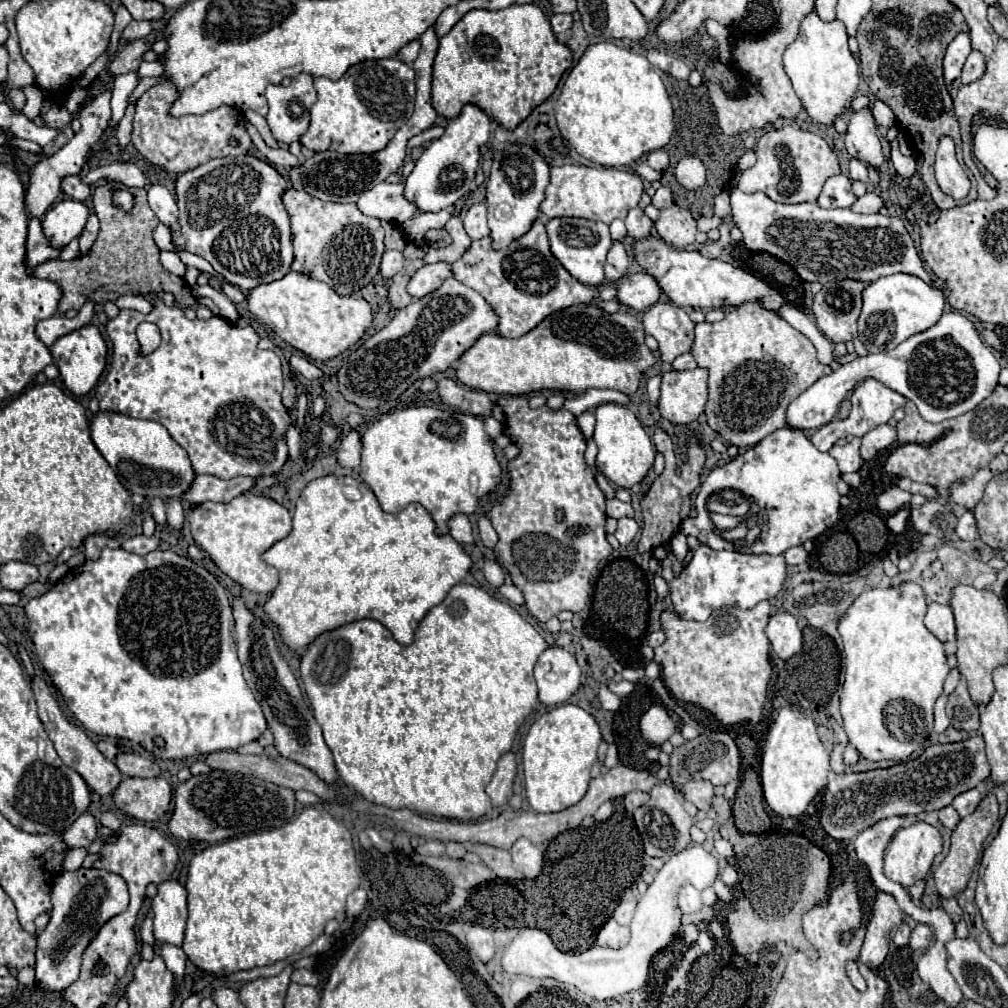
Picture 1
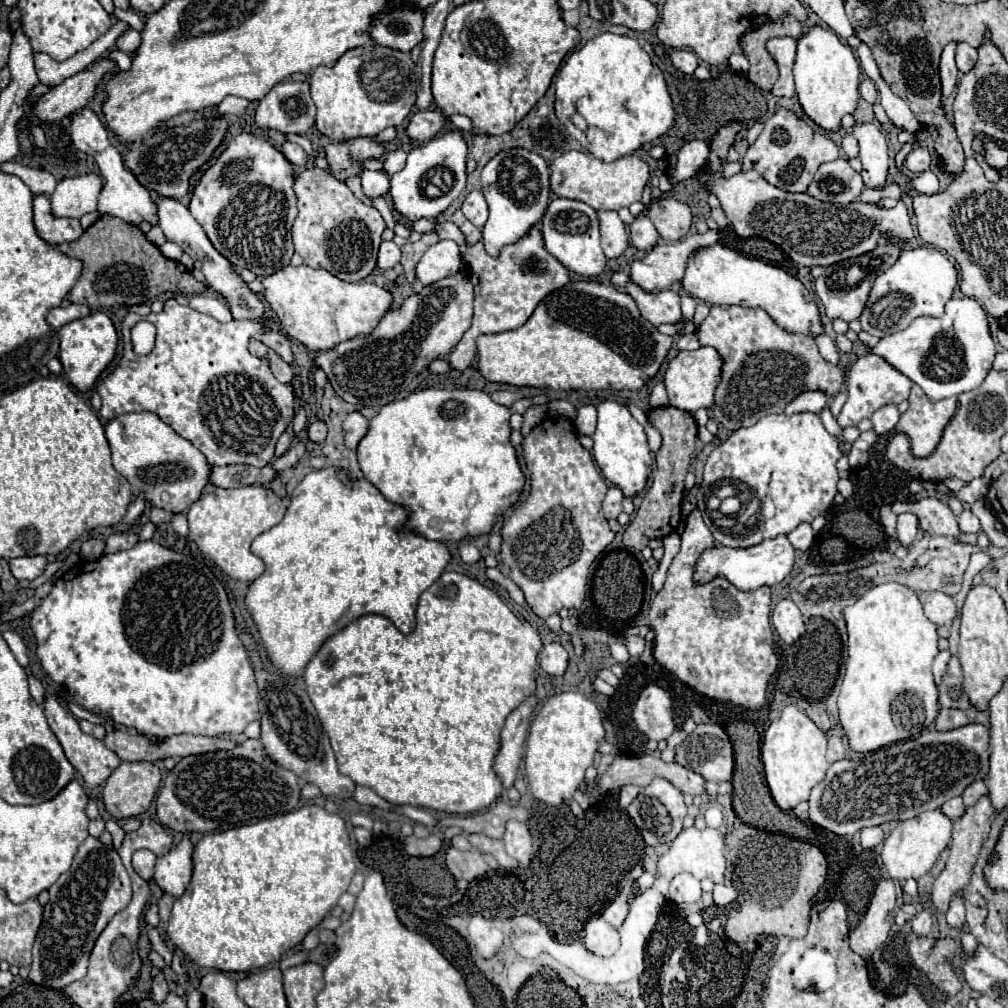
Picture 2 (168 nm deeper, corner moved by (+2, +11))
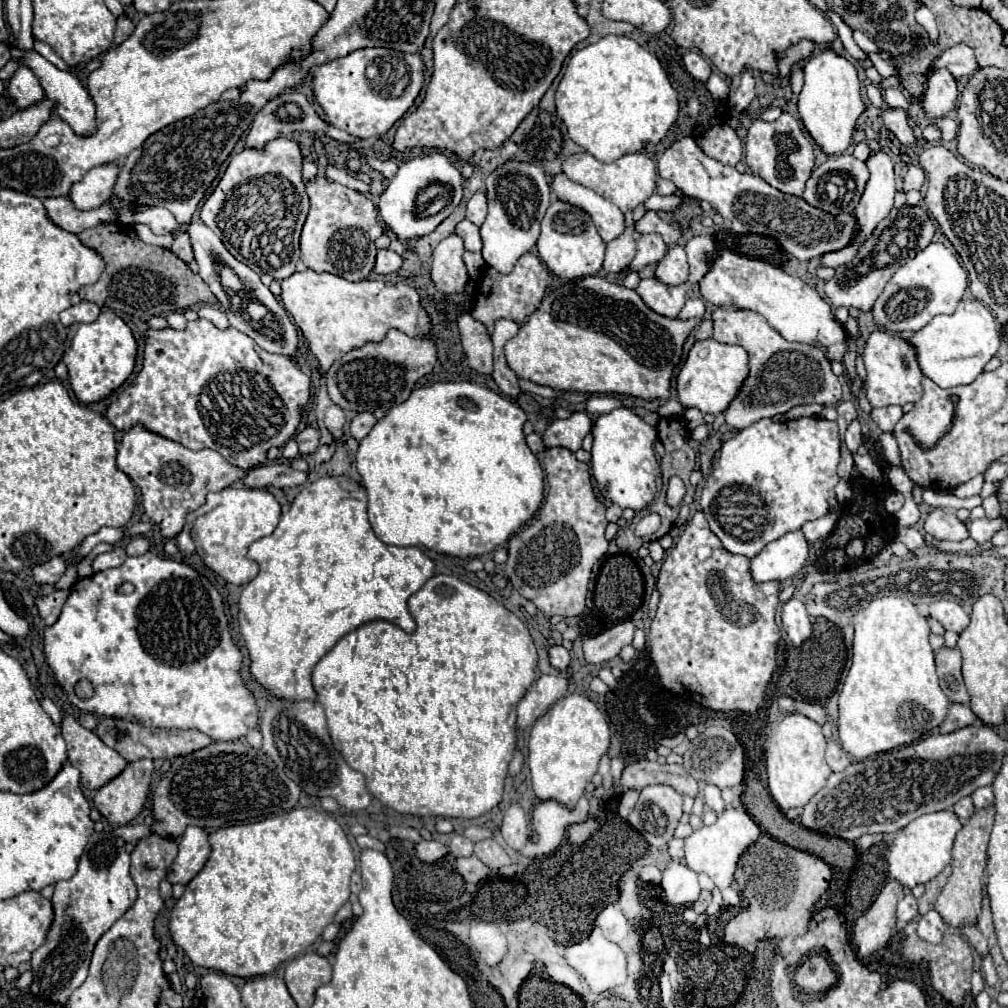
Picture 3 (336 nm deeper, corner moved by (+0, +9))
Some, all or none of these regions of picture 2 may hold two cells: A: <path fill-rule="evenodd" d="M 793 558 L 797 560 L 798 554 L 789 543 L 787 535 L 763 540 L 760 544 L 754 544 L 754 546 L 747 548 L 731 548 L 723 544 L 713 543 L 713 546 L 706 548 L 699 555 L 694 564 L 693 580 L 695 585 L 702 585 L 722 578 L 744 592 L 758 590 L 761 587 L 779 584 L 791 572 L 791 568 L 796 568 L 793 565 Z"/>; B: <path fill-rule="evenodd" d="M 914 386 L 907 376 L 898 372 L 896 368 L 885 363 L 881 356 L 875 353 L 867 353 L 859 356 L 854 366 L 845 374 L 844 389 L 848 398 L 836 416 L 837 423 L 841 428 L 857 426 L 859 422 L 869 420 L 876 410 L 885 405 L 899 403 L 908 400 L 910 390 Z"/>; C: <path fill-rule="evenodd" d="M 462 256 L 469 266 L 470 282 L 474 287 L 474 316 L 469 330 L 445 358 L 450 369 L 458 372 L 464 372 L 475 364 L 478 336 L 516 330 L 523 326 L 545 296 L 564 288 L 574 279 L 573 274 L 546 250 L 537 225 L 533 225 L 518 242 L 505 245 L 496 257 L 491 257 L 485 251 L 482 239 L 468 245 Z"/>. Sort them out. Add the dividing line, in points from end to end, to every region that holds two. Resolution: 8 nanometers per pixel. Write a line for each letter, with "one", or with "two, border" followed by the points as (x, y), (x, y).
A: one
B: one
C: one

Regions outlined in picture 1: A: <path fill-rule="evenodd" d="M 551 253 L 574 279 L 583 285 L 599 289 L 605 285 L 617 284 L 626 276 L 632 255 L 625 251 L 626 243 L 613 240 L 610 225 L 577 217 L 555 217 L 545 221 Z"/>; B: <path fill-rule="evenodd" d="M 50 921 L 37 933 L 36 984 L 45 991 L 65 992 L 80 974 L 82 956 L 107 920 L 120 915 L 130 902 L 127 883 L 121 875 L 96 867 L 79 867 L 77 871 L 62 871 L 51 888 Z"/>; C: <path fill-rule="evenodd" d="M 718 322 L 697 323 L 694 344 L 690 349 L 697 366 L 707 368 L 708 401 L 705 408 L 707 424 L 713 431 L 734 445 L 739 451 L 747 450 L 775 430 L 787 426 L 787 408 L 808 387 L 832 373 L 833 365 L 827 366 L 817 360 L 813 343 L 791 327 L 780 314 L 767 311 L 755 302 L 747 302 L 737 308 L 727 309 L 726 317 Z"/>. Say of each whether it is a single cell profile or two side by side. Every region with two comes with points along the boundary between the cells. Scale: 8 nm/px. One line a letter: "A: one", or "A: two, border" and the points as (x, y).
A: two, border (613, 240), (605, 255), (603, 265), (603, 276), (606, 280)
B: one
C: one

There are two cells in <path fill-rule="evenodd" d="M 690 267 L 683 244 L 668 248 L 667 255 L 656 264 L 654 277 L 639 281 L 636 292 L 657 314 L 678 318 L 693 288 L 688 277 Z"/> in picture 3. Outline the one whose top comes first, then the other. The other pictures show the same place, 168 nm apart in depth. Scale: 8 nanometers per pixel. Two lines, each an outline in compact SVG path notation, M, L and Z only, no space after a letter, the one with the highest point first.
M683 244L668 248L667 255L656 264L654 277L669 286L676 286L688 281L690 267Z
M657 277L644 278L639 281L636 292L641 296L643 302L657 314L667 318L678 318L679 312L683 309L693 285L689 281L676 286L669 286L657 279Z

